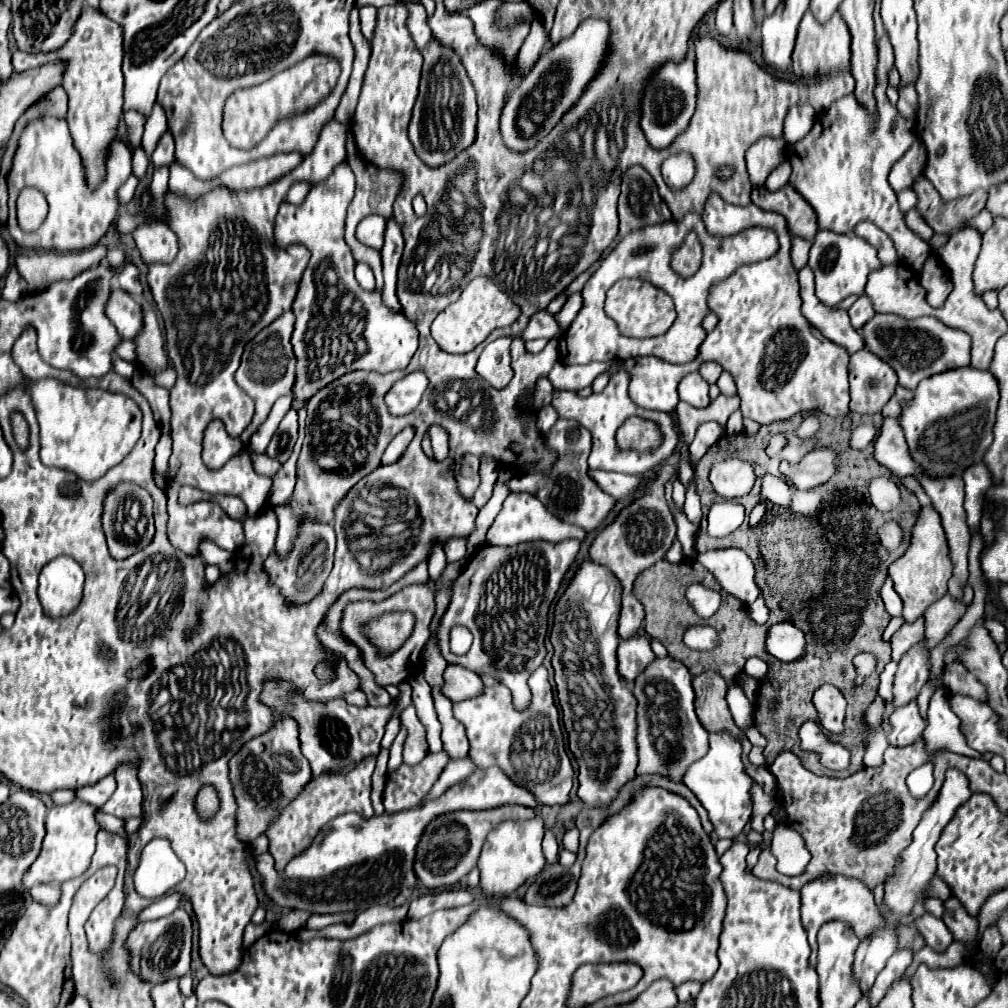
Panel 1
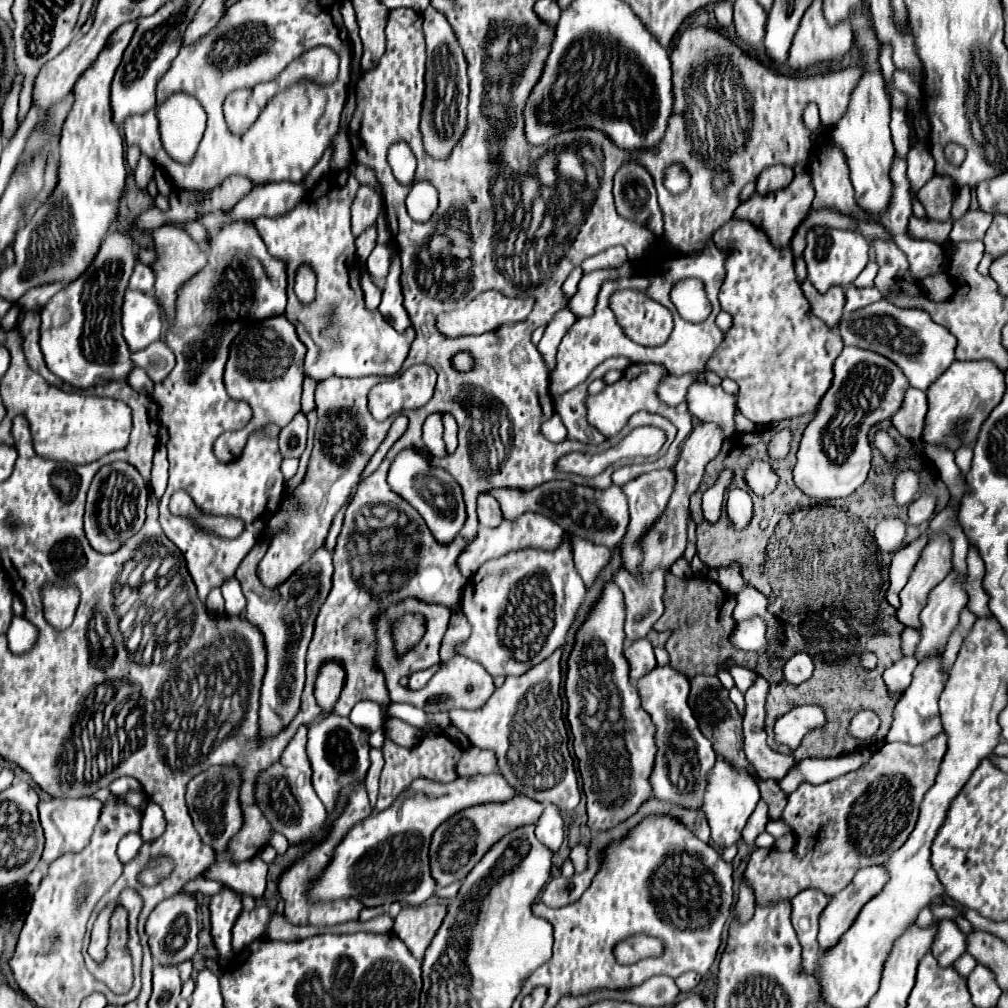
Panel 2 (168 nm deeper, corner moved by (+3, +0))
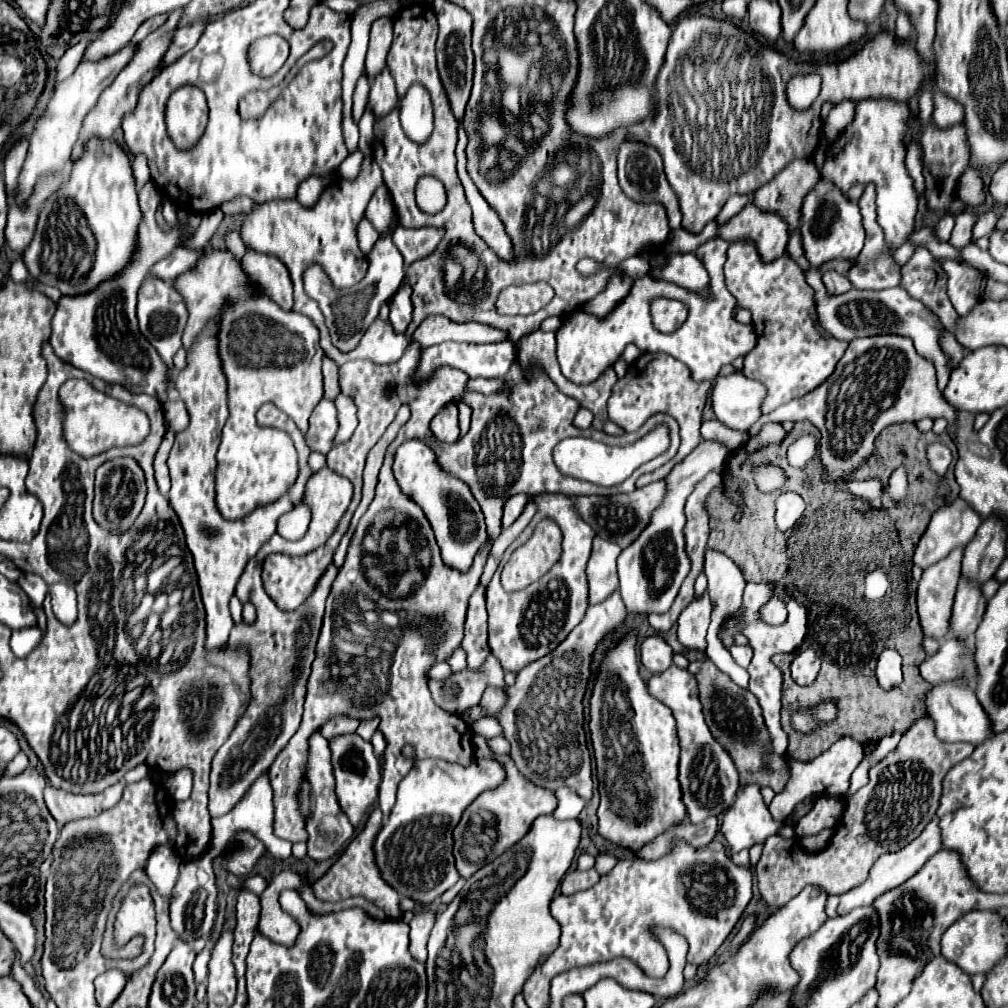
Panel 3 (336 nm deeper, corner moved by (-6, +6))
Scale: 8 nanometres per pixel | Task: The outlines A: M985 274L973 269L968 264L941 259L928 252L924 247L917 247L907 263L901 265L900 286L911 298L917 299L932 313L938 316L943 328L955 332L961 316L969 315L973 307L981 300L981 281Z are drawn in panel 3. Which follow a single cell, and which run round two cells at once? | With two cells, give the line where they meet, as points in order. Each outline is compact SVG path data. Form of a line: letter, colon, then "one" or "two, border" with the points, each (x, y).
A: two, border (940, 260), (941, 267), (947, 277), (947, 295), (953, 308), (961, 315)

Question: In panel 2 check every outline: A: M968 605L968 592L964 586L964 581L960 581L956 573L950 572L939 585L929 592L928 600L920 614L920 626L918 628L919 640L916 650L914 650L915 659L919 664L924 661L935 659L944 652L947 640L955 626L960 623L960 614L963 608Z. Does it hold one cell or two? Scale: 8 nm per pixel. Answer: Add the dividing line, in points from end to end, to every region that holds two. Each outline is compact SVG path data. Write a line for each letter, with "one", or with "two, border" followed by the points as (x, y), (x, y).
A: one

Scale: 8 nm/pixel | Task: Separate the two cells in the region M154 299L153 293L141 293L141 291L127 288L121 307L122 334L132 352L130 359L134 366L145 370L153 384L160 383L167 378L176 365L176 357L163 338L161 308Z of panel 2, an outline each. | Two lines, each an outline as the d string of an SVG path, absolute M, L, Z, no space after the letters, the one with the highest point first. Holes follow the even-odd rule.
M127 288L121 307L122 334L131 352L141 351L163 337L161 308L153 293Z
M163 337L141 351L132 352L130 359L134 366L145 370L153 384L163 381L175 368L176 357L170 351Z

